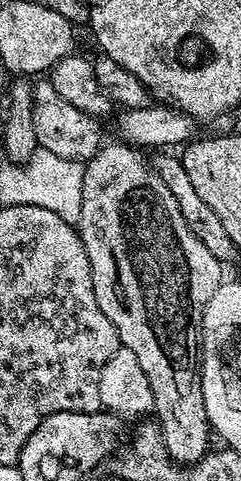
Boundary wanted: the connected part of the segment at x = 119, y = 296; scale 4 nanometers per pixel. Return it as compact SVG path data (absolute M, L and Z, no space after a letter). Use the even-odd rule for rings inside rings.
M127 143L114 144L104 144L103 148L99 149L94 157L86 162L83 171L83 186L81 187L82 215L79 221L82 226L83 224L87 225L83 246L85 247L85 255L89 255L89 271L93 279L93 295L97 299L97 307L101 307L101 311L105 311L105 315L113 323L113 327L119 336L120 346L133 351L133 355L137 355L137 363L141 363L141 371L145 371L145 379L149 379L149 387L153 387L153 399L155 400L153 413L157 418L158 427L163 433L165 447L171 452L172 457L176 461L180 463L194 463L201 460L203 454L208 452L207 436L212 436L213 433L211 426L207 424L207 412L203 402L201 383L199 382L203 309L209 303L213 291L217 291L217 287L224 280L224 266L216 257L209 255L209 247L205 247L205 243L201 243L201 239L197 239L197 235L193 235L193 231L189 231L187 221L177 207L177 199L173 199L169 187L165 187L163 180L155 176L155 170L151 168L145 157L143 161L142 155L144 156L144 154L138 148L132 147Z

